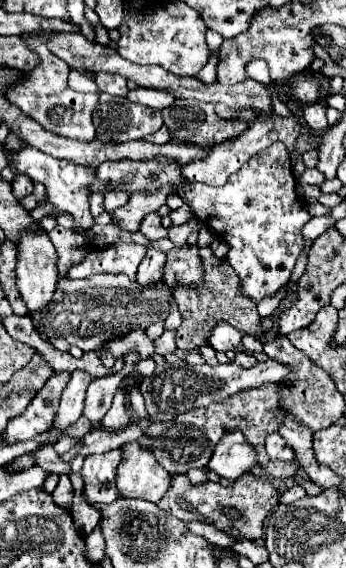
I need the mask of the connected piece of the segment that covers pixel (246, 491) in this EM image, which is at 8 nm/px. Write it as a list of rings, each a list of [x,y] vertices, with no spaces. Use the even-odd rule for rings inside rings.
[[[245,473],[243,477],[239,477],[231,487],[223,487],[221,483],[213,483],[213,481],[205,481],[205,483],[197,485],[197,487],[193,487],[193,485],[189,485],[189,481],[187,481],[185,475],[179,475],[179,477],[175,477],[175,481],[171,483],[171,489],[169,489],[169,491],[163,495],[163,499],[157,503],[157,507],[163,509],[163,511],[167,511],[167,513],[171,513],[173,517],[177,517],[177,519],[181,519],[181,521],[185,521],[185,523],[187,523],[187,521],[193,521],[193,519],[197,521],[199,515],[205,515],[209,521],[215,521],[215,525],[217,525],[219,529],[235,527],[235,529],[239,529],[239,533],[241,533],[243,537],[247,537],[247,539],[259,539],[259,537],[261,537],[261,529],[263,529],[263,519],[265,519],[267,513],[277,505],[277,499],[279,499],[277,489],[275,489],[273,485],[269,485],[267,481],[263,481],[263,479],[255,477],[255,475],[251,475],[251,473]],[[179,499],[189,501],[189,503],[195,507],[195,513],[185,511],[185,509],[179,509],[179,505],[177,505]],[[225,507],[235,507],[235,509],[239,509],[241,515],[243,515],[243,519],[239,519],[239,521],[227,519],[225,513],[223,513]]]

